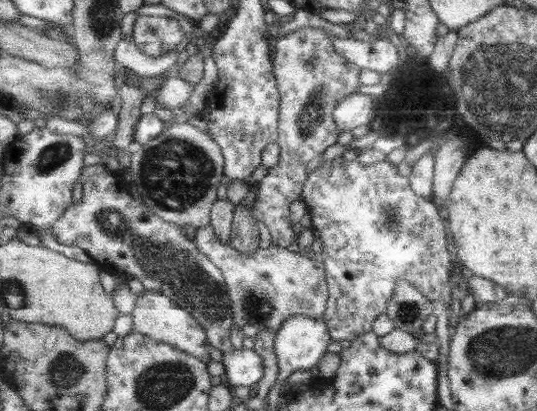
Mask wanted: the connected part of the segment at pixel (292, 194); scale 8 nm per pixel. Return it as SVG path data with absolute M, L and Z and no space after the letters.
M315 26L300 27L281 37L276 42L275 52L275 80L278 80L282 97L278 138L282 149L281 160L258 182L259 191L251 213L268 227L271 244L289 249L291 244L297 242L301 248L305 248L315 242L315 233L297 236L297 232L291 228L289 206L303 194L310 176L306 170L307 162L321 156L329 146L337 144L339 136L346 131L335 121L335 108L343 98L361 90L360 68L335 48L325 29Z

